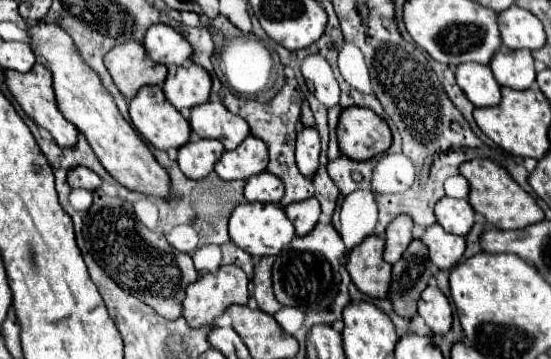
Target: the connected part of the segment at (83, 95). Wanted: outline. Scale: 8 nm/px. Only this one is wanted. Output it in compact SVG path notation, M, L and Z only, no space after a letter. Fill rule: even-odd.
M37 23L27 29L27 35L33 53L45 61L45 65L53 75L53 89L59 111L87 137L87 143L95 151L101 165L121 185L139 193L165 197L169 193L167 171L155 161L149 147L141 141L141 137L133 131L133 127L121 117L111 93L103 87L95 69L83 61L69 33L55 23Z

